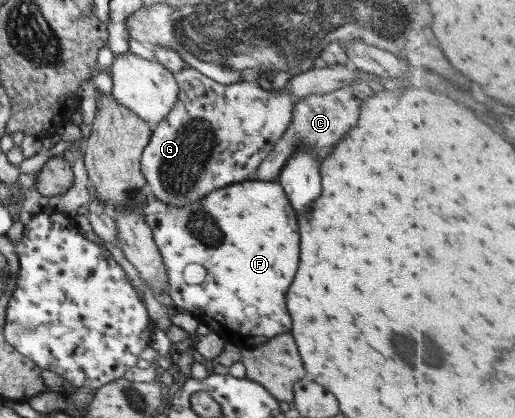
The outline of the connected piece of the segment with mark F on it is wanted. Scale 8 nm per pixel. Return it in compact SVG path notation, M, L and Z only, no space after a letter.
M255 178L212 190L200 199L184 204L183 207L161 202L153 194L147 195L141 209L141 215L145 224L150 228L154 245L159 251L160 261L166 272L167 292L165 294L170 296L177 310L190 313L199 324L207 326L211 333L220 336L225 344L232 344L239 349L251 349L269 340L269 338L277 336L277 334L289 332L289 328L291 328L283 298L285 298L285 290L287 290L287 286L295 274L295 268L297 268L297 224L295 224L295 212L289 206L283 192L284 190L278 181L262 181Z

